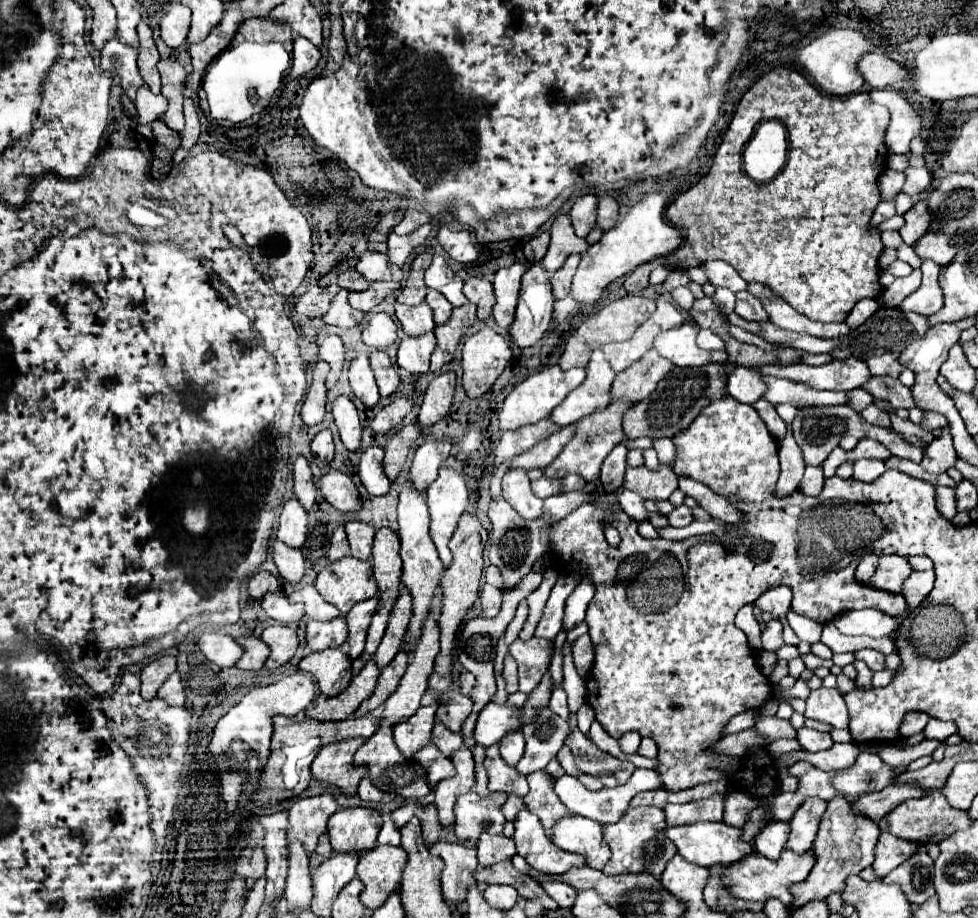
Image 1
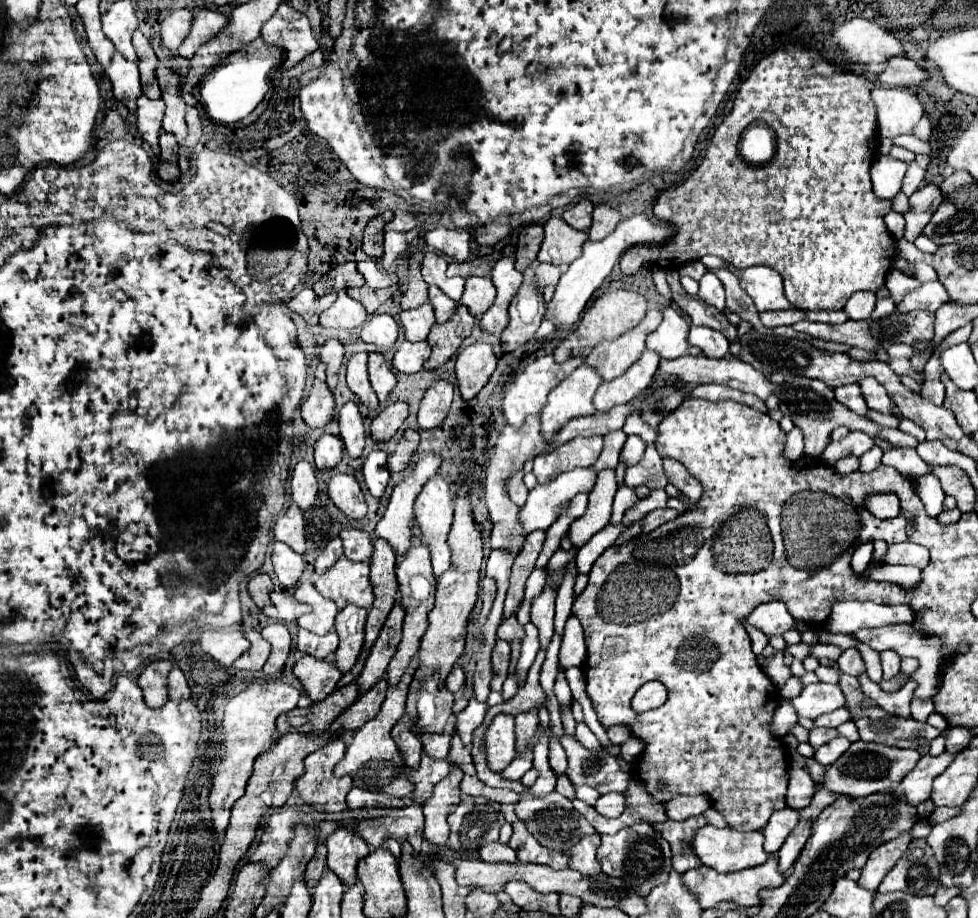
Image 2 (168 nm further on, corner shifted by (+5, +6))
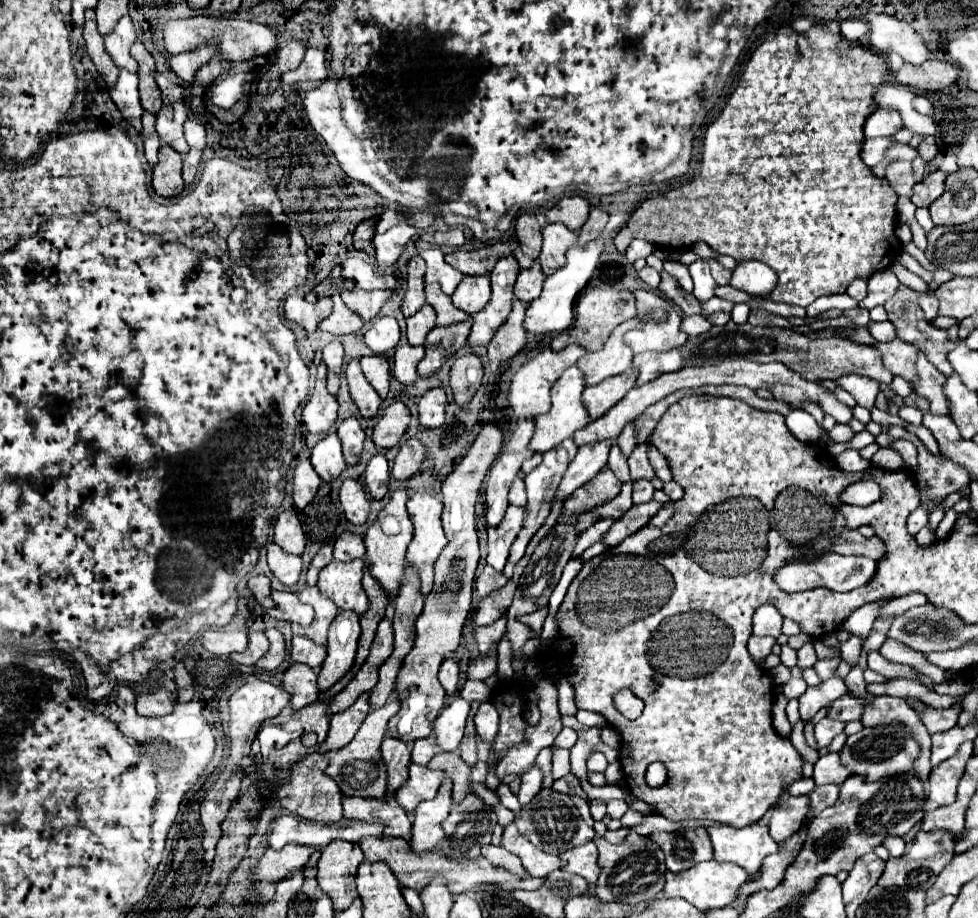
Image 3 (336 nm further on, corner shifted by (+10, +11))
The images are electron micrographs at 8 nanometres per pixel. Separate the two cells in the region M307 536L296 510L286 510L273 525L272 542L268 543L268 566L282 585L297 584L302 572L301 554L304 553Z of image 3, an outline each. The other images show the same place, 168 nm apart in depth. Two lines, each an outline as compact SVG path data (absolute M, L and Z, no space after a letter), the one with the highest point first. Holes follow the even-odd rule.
M286 510L279 515L273 525L272 542L288 554L301 555L305 551L307 536L296 510Z
M268 543L268 566L282 585L290 587L297 584L303 568L302 561L300 555L288 554L276 543Z

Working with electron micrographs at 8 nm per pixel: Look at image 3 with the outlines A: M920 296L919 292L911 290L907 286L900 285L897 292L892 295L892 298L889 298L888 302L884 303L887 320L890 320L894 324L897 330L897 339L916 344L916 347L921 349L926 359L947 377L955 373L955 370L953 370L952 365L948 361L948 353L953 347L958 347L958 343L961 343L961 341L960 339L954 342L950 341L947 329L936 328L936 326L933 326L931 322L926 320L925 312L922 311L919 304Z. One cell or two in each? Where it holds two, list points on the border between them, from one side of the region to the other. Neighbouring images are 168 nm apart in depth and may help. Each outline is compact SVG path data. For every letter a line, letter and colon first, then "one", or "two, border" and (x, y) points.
A: one

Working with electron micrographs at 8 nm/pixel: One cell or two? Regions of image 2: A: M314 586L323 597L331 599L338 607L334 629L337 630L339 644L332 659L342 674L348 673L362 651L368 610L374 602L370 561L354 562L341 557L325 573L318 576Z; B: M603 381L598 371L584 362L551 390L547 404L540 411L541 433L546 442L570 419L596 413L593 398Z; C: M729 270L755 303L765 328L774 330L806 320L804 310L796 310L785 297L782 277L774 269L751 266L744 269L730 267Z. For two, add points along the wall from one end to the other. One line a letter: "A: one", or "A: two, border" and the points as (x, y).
A: two, border (368, 609), (364, 606), (350, 604), (338, 610)
B: one
C: two, border (795, 310), (790, 307), (786, 310), (768, 310), (760, 314)

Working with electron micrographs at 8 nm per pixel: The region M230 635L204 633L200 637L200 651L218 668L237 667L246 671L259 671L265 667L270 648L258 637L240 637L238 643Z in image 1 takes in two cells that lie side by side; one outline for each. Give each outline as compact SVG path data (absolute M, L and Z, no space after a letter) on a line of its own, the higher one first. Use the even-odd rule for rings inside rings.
M204 633L200 637L200 651L218 668L235 667L244 653L243 647L230 635Z
M240 637L238 639L239 645L243 647L244 653L242 658L237 661L236 667L246 671L259 671L265 667L266 660L270 655L270 648L260 641L258 637Z

